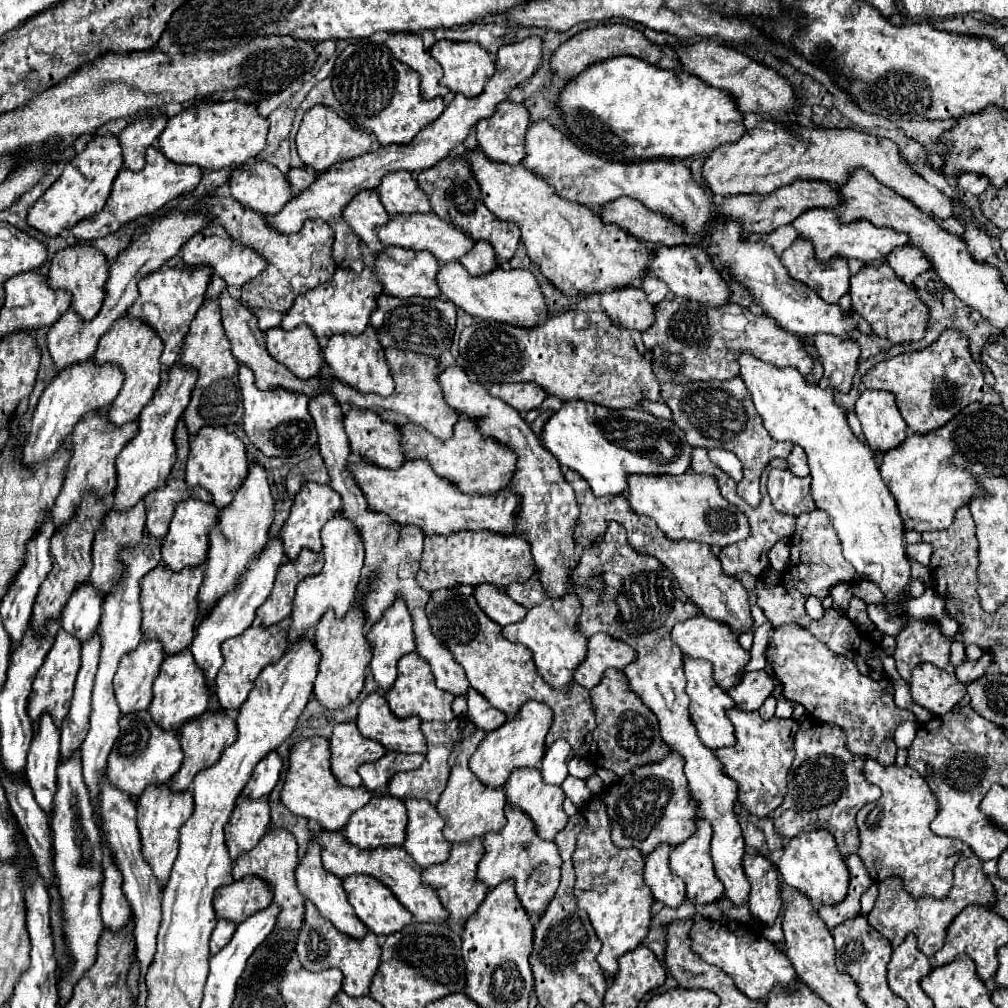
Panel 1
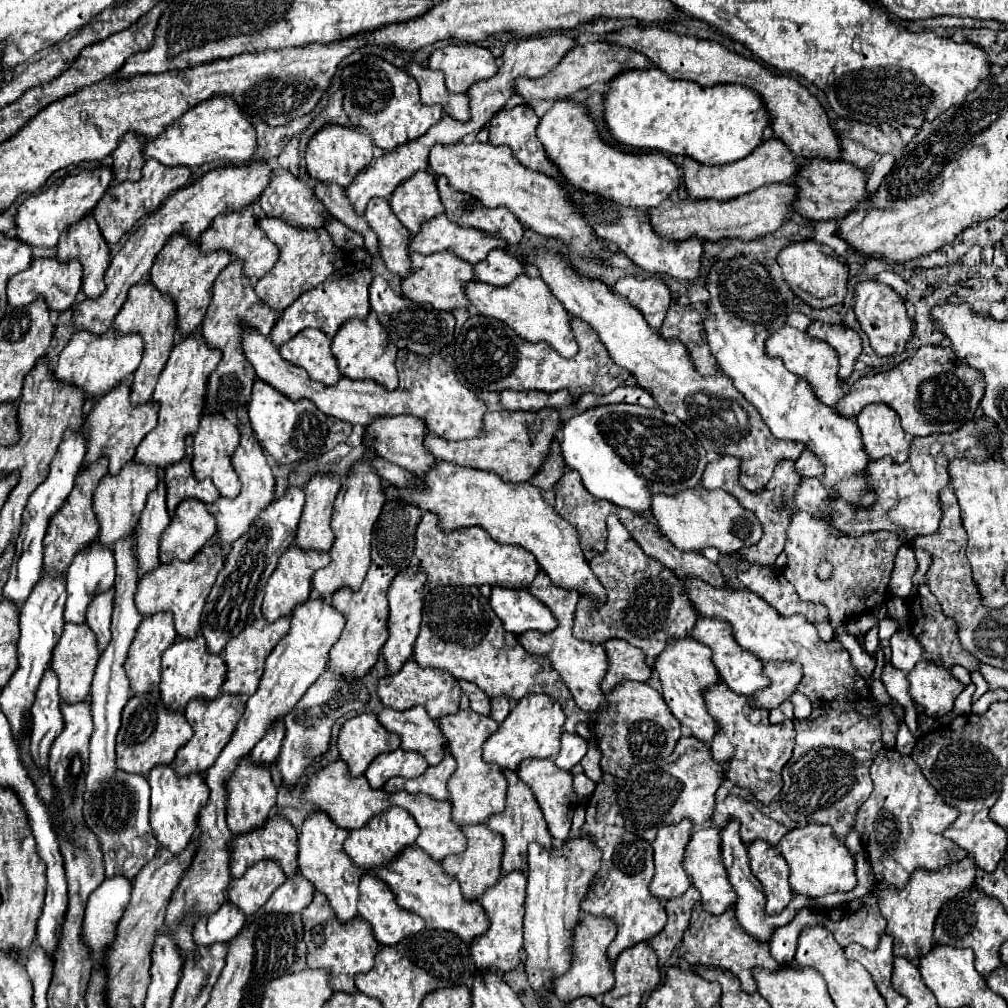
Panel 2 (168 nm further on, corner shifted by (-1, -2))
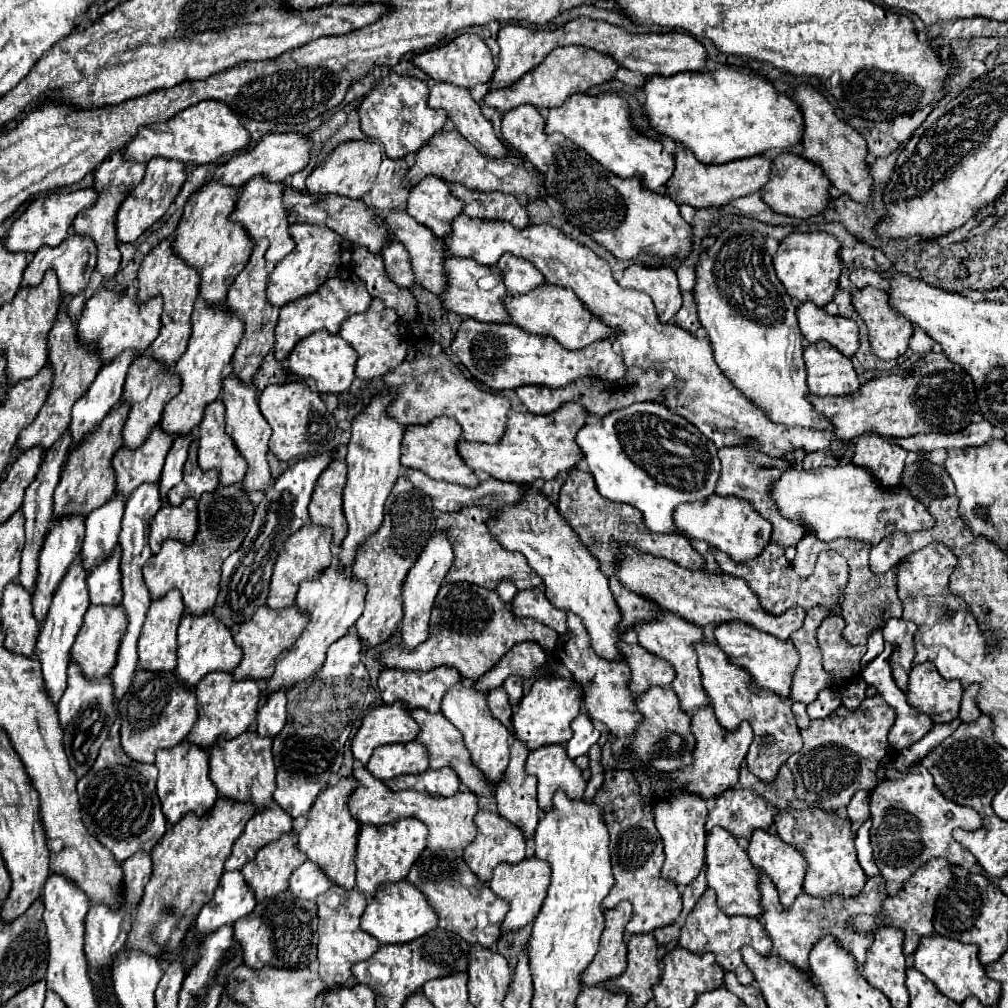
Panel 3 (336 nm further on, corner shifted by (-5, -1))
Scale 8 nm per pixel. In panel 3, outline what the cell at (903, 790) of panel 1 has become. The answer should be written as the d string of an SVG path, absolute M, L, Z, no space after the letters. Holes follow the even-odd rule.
M920 764L908 774L900 774L888 766L886 780L880 782L870 794L870 814L874 862L886 880L886 890L890 896L894 896L902 884L932 856L946 858L952 866L962 866L966 870L976 864L976 858L952 838L952 832L956 828L982 828L982 816L976 814L974 808L948 802L936 788L932 774Z

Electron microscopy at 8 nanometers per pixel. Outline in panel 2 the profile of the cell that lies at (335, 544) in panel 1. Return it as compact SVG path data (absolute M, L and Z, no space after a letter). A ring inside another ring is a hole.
M356 463L352 475L344 479L344 485L334 503L332 515L332 531L334 531L334 545L330 549L330 565L320 569L312 577L312 591L316 591L318 599L326 599L334 595L334 591L348 587L350 591L358 591L364 581L364 575L370 567L370 541L372 541L372 527L380 517L384 505L382 495L382 479L372 471L372 467L364 463Z

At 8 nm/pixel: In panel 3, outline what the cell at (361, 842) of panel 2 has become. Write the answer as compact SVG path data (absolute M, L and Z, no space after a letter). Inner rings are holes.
M404 818L394 824L382 826L364 824L360 830L356 852L356 888L366 894L366 898L372 898L376 896L380 886L404 880L418 854L426 848L426 834L426 826L416 818Z

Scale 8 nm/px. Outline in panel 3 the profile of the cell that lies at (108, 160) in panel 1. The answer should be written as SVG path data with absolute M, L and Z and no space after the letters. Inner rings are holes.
M86 188L86 190L78 190L78 192L68 192L68 194L48 194L44 198L32 200L28 204L26 212L8 230L8 236L4 240L6 250L34 254L40 246L58 246L68 236L68 228L72 226L72 220L76 218L76 214L90 208L96 202L94 192L96 190Z

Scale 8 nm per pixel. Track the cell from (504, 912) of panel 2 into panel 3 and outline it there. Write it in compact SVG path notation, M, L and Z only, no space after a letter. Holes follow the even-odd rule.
M524 858L518 864L498 864L494 868L494 876L490 880L490 888L494 890L494 894L498 894L500 898L504 898L510 904L510 910L506 914L504 920L504 932L506 930L516 930L526 926L528 922L534 922L540 906L542 906L542 898L546 898L546 886L550 882L550 868L546 866L546 862L538 860L538 858Z

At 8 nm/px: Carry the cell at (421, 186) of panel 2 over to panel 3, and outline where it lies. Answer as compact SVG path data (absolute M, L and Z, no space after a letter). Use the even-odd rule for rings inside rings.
M426 176L420 180L408 198L406 212L428 226L438 238L450 236L450 222L462 212L464 202L450 194L448 182L436 176Z

